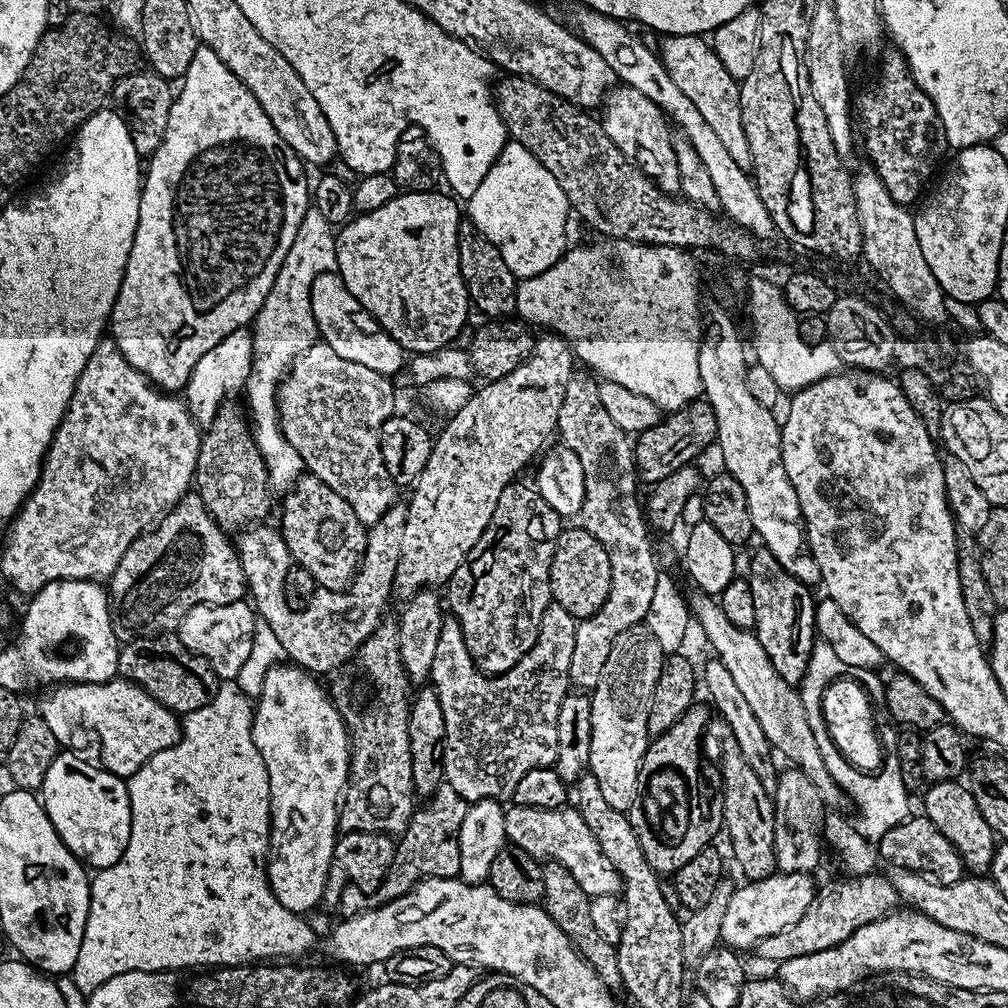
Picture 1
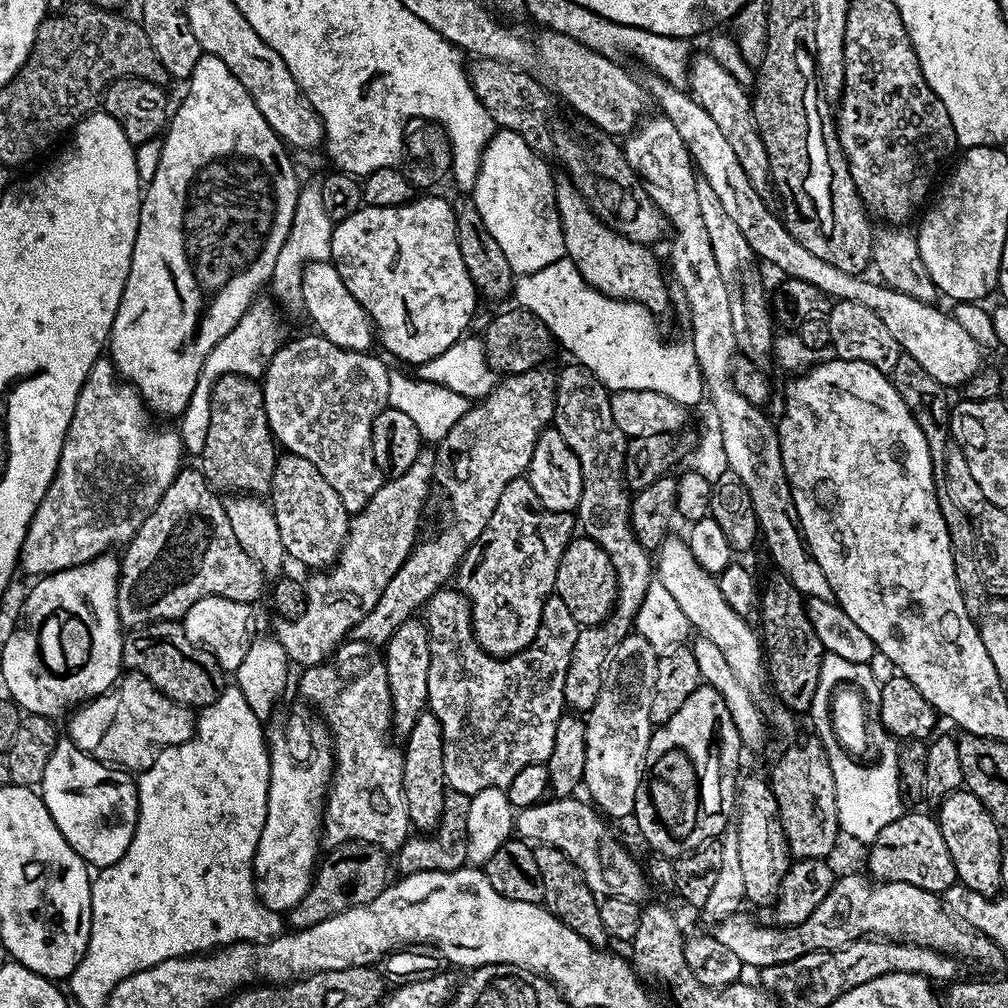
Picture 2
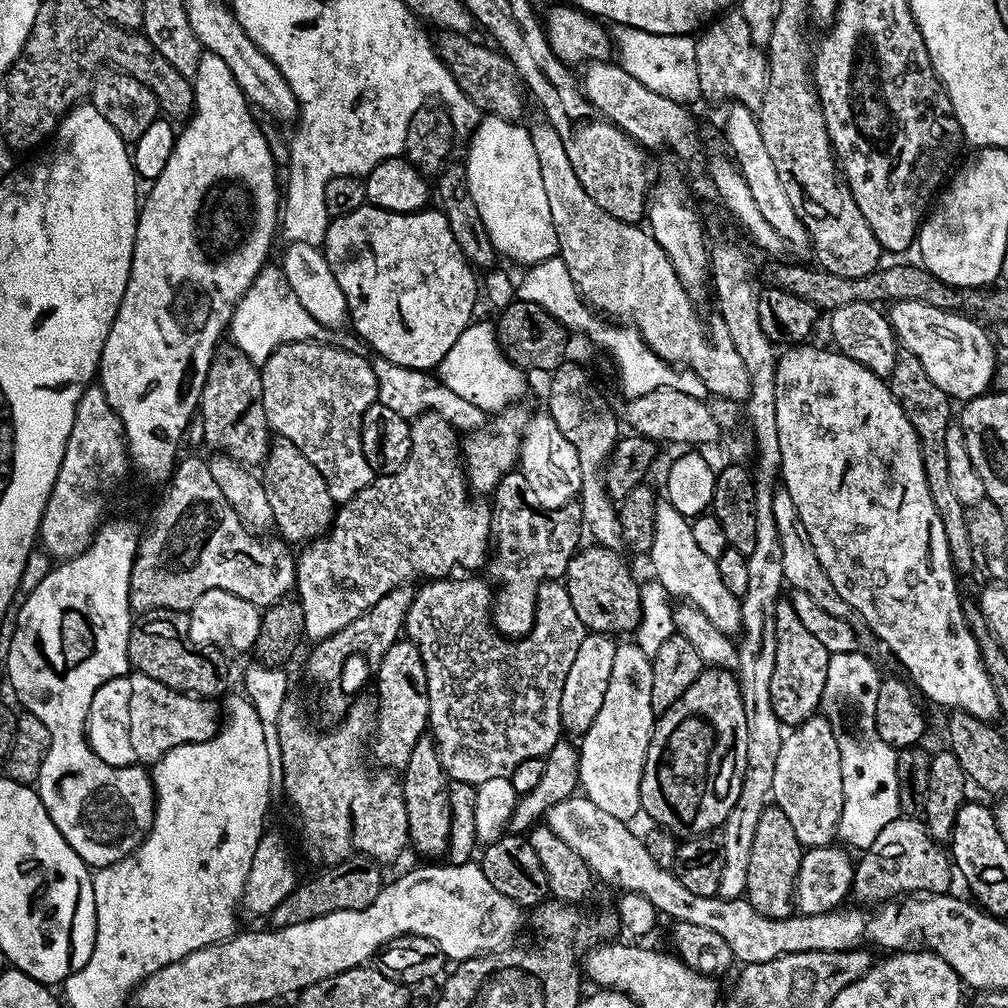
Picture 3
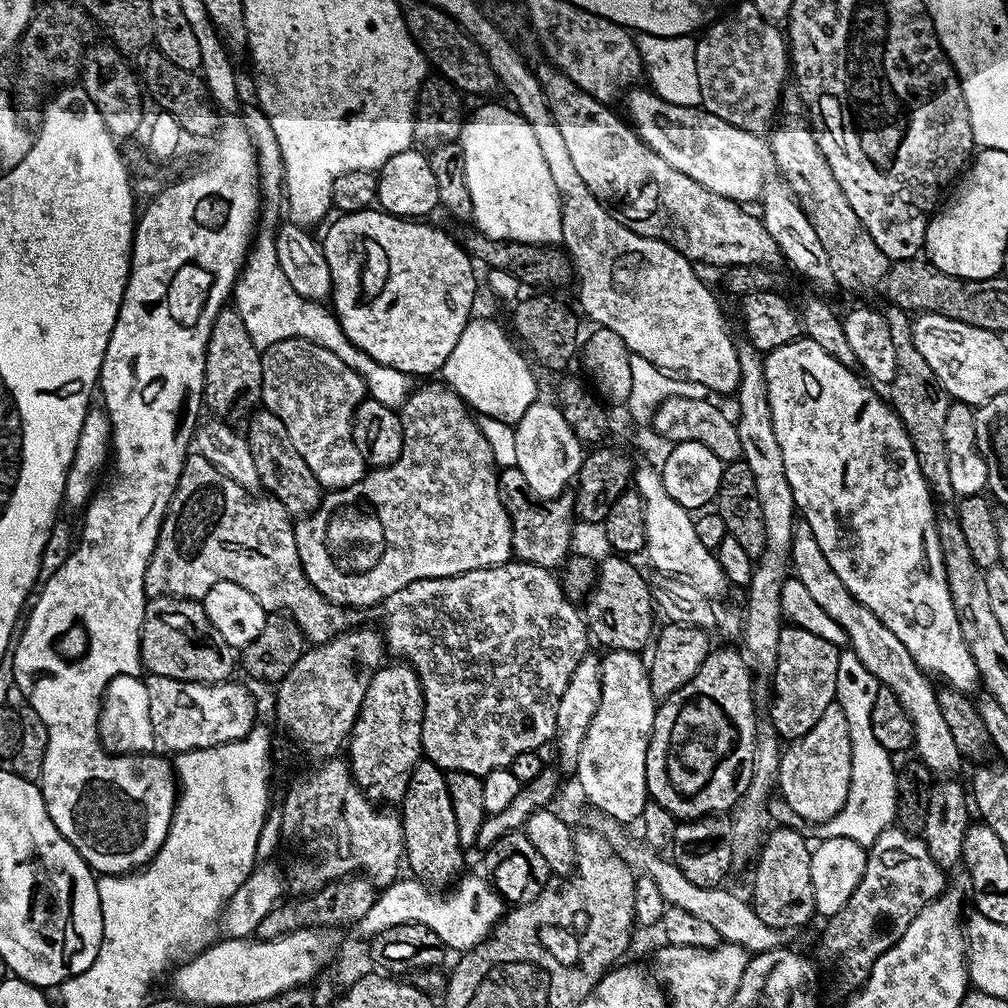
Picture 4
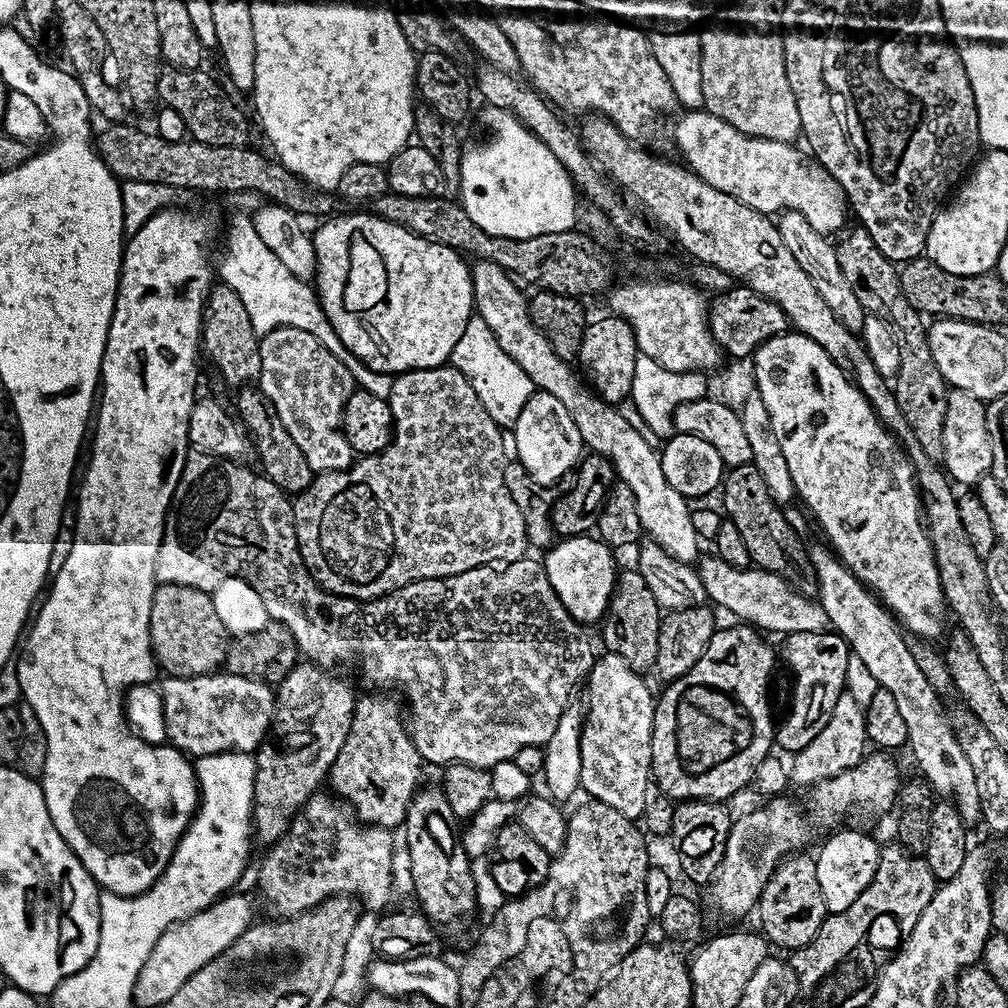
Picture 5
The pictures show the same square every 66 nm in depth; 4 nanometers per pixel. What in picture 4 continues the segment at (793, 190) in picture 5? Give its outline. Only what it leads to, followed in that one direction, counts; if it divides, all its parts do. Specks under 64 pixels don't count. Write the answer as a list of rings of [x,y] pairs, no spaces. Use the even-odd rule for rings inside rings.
[[[640,87],[627,93],[626,116],[654,154],[670,162],[686,178],[694,178],[694,182],[706,186],[706,190],[714,190],[714,194],[722,194],[741,206],[761,199],[768,171],[774,168],[772,145],[763,135],[742,130],[718,118],[718,114],[710,114],[703,106],[674,106],[674,102],[666,102],[655,92]]]

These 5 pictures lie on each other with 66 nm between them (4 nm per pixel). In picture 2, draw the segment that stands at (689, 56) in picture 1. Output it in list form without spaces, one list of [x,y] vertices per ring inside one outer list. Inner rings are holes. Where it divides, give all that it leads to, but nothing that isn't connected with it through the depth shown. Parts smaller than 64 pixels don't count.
[[[704,54],[704,56],[693,55],[691,57],[687,87],[693,99],[714,118],[715,124],[722,130],[723,137],[730,142],[739,165],[750,178],[754,189],[763,194],[767,193],[770,188],[768,155],[756,129],[756,119],[752,113],[752,98],[746,91],[745,85],[739,84],[712,55]]]

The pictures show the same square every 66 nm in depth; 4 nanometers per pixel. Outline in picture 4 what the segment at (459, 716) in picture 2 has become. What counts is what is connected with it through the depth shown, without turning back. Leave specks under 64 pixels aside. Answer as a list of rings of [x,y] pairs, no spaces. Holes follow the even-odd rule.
[[[509,562],[499,564],[496,568],[470,570],[457,576],[419,580],[402,590],[398,590],[393,596],[383,601],[384,628],[382,627],[382,635],[387,651],[391,655],[392,652],[396,655],[393,657],[403,658],[411,664],[413,670],[418,674],[420,685],[424,691],[424,721],[422,722],[422,742],[420,743],[423,755],[445,773],[464,771],[466,774],[474,774],[481,778],[486,777],[494,770],[509,767],[514,762],[514,758],[518,757],[518,754],[543,749],[543,744],[547,740],[549,743],[556,735],[558,702],[562,698],[562,690],[566,690],[566,686],[570,682],[570,674],[574,674],[574,670],[578,670],[578,662],[582,662],[582,658],[589,655],[590,633],[581,609],[572,605],[575,603],[565,592],[563,583],[556,582],[556,585],[553,586],[552,600],[547,600],[544,596],[528,597],[528,572],[530,572],[529,565],[523,562]],[[436,588],[440,588],[441,592],[441,596],[437,600]],[[436,612],[440,616],[449,616],[452,620],[460,619],[453,622],[453,632],[448,628],[440,628],[436,632]],[[436,644],[440,647],[440,664],[436,664]],[[436,676],[440,676],[440,680],[436,680]]]

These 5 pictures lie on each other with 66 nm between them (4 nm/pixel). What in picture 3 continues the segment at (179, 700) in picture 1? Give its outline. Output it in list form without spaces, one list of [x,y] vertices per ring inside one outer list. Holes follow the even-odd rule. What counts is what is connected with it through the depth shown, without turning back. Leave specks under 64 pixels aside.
[[[169,608],[145,612],[132,625],[128,643],[129,665],[139,675],[154,678],[179,692],[191,692],[193,696],[205,698],[223,697],[229,691],[227,659],[229,657],[221,649],[193,642],[188,612]]]

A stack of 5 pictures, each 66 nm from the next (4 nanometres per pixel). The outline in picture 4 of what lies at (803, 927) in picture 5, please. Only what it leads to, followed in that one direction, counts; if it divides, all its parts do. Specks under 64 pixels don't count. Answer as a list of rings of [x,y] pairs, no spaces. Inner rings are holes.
[[[774,828],[767,833],[755,857],[756,877],[752,880],[750,903],[758,918],[766,922],[766,926],[779,930],[800,928],[817,915],[814,884],[810,882],[810,844],[792,828]]]

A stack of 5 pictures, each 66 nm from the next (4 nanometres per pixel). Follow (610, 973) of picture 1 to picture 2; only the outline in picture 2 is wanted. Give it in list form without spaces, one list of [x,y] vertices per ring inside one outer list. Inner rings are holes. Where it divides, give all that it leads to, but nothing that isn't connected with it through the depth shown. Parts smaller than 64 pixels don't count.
[[[549,844],[533,847],[534,862],[538,862],[538,874],[542,874],[542,901],[548,911],[560,919],[574,934],[586,938],[595,948],[607,949],[610,944],[608,931],[602,926],[602,914],[596,893],[590,890],[586,878],[578,870],[578,866],[562,850]]]

